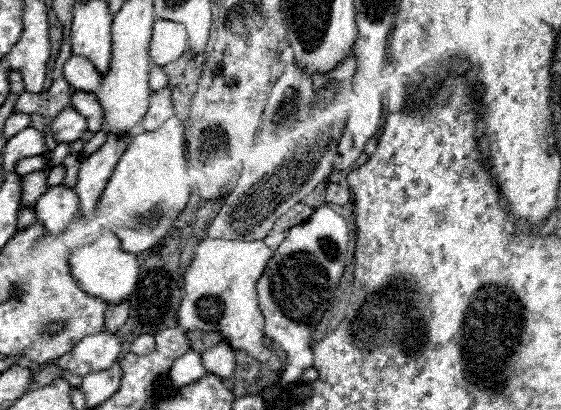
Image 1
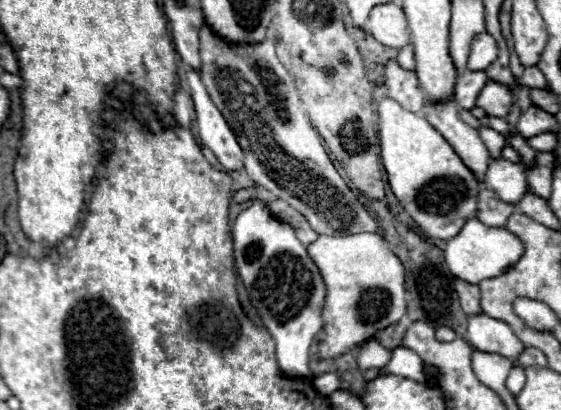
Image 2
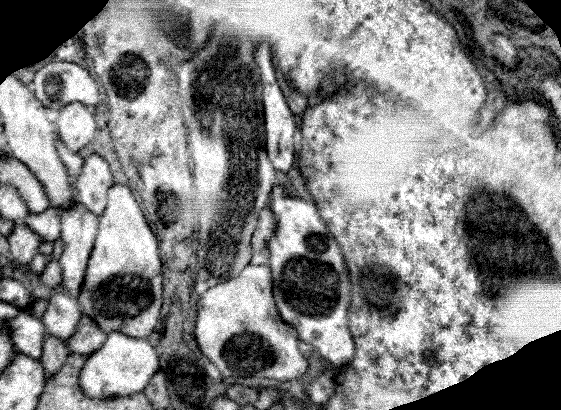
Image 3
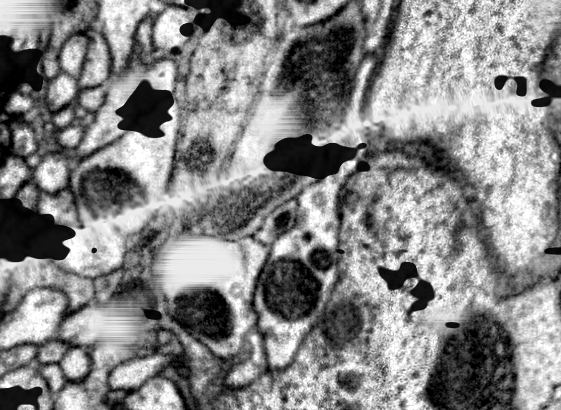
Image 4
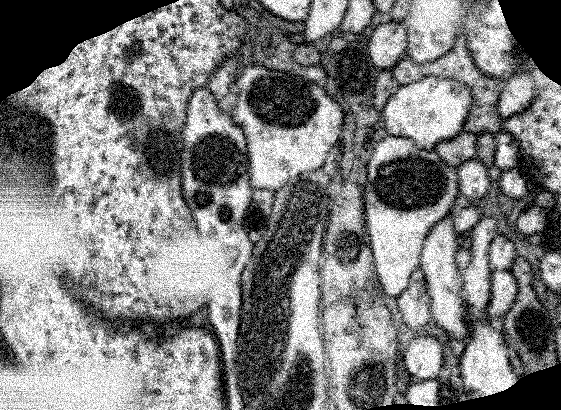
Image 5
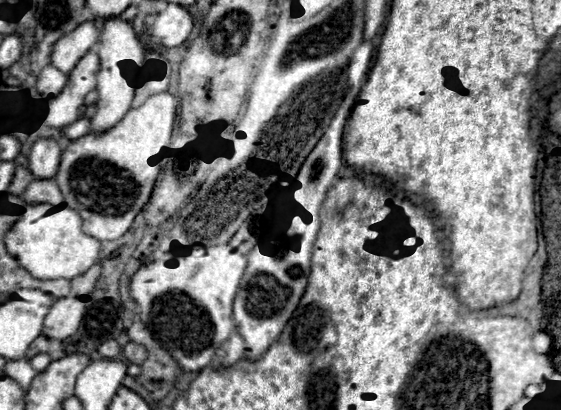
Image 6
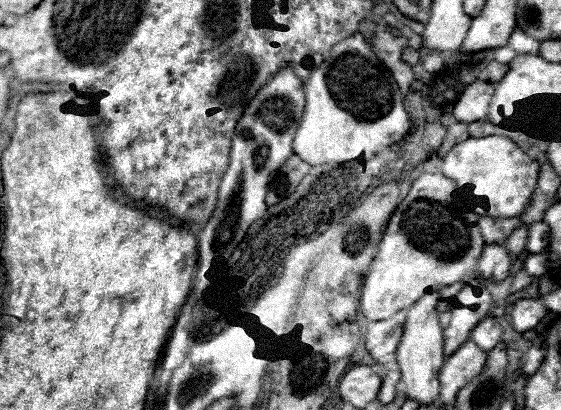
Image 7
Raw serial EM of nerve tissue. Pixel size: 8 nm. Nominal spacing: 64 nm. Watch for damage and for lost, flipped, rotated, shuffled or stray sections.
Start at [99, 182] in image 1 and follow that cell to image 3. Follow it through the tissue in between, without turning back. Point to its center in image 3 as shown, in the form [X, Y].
[79, 225]

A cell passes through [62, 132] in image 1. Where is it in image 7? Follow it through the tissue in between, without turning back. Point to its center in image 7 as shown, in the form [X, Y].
[487, 332]

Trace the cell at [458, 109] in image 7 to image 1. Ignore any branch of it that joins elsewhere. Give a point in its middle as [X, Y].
[98, 353]

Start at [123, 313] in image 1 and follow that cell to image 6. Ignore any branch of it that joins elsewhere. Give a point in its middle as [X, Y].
[82, 286]

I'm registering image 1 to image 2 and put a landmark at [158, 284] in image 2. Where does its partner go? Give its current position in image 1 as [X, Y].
[428, 281]

